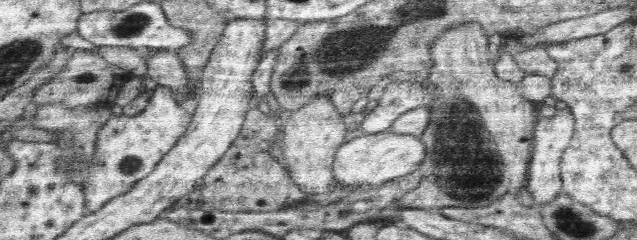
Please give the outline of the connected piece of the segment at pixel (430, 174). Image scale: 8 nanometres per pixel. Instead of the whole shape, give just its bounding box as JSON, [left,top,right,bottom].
[383,22,539,222]

